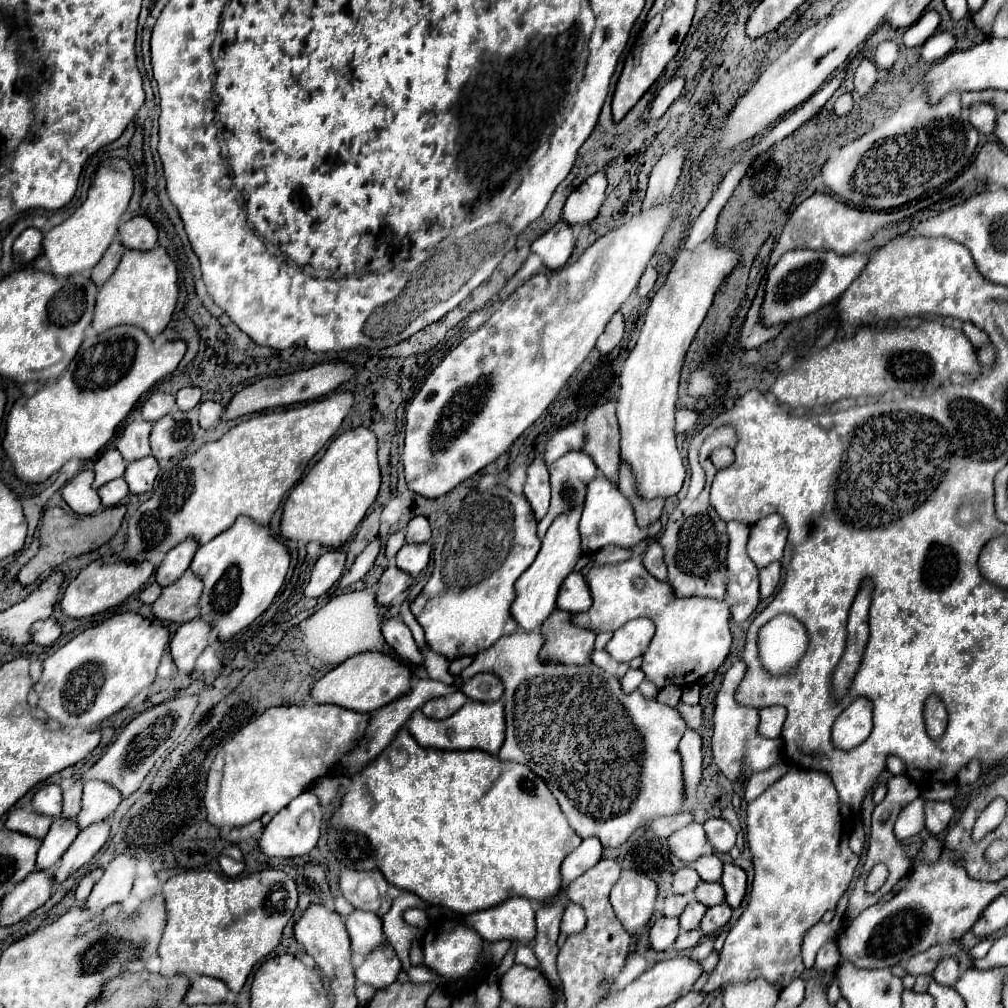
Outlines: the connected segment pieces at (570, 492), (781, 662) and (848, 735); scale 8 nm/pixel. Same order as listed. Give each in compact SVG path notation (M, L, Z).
M569 451L549 467L549 473L551 473L551 489L553 489L551 507L537 527L539 539L543 539L551 521L559 513L565 513L583 503L587 483L597 475L597 467L587 453Z
M777 615L763 629L761 637L767 637L767 647L761 649L761 663L771 675L783 675L791 671L807 649L805 627L791 615Z
M865 697L855 699L833 723L831 743L837 749L853 749L861 745L873 727L873 703Z

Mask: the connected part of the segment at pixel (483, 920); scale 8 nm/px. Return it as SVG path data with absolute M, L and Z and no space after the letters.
M511 897L491 909L465 915L465 923L485 941L517 939L531 943L535 937L535 911L527 897Z

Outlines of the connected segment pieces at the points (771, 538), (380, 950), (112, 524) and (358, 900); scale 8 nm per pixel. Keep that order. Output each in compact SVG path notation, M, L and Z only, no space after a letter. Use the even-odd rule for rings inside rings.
M773 513L773 515L759 519L751 527L747 555L761 569L783 557L785 543L787 543L787 525L783 523L781 515Z
M383 941L355 967L355 977L361 983L369 983L375 989L381 989L391 985L397 979L399 971L401 961L395 955L395 949L389 945L389 941Z
M125 505L109 507L97 515L75 515L63 511L61 507L47 509L41 519L41 551L21 569L21 585L31 585L41 573L51 571L53 567L61 565L69 557L79 557L107 543L119 531L125 511L127 511Z
M341 869L341 879L339 879L343 897L355 907L363 911L371 911L379 917L383 917L389 909L389 883L385 877L375 869L375 871L353 871L353 869Z

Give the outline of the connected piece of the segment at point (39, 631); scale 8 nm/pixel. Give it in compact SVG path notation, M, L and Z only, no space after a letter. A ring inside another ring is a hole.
M49 617L49 619L37 621L31 627L31 635L33 635L35 643L39 643L39 645L51 645L61 635L61 625L59 625L57 619Z

